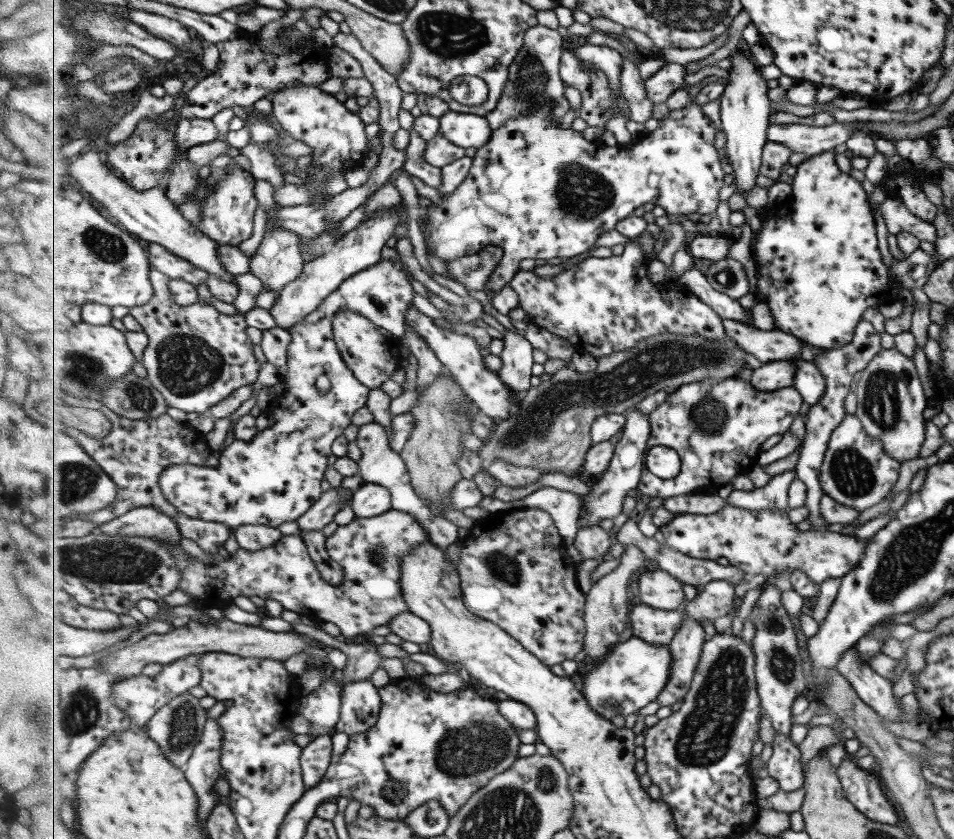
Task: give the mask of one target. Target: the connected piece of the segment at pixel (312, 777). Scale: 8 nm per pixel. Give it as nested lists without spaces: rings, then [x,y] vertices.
[[[330,734],[316,737],[304,749],[303,772],[309,789],[325,780],[334,764],[334,753],[334,737]]]

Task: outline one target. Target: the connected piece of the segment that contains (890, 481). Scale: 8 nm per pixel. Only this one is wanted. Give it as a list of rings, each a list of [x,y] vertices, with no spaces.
[[[846,413],[841,424],[830,435],[819,480],[824,494],[838,504],[864,512],[878,504],[892,490],[899,470],[900,462],[884,452],[882,442],[867,434],[862,420],[856,414]]]

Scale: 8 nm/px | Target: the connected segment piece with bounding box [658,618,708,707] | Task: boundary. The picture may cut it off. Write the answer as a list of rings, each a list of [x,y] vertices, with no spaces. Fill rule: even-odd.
[[[687,618],[683,629],[672,642],[671,648],[675,657],[672,679],[660,696],[662,706],[671,706],[678,700],[685,699],[693,690],[696,668],[700,663],[708,634],[698,619]]]

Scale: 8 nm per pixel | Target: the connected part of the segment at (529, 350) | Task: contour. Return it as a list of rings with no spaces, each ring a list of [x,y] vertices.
[[[508,329],[505,339],[505,348],[501,354],[504,365],[498,373],[500,377],[514,389],[518,397],[523,397],[532,388],[534,378],[534,343],[528,340],[524,332],[514,332]]]

